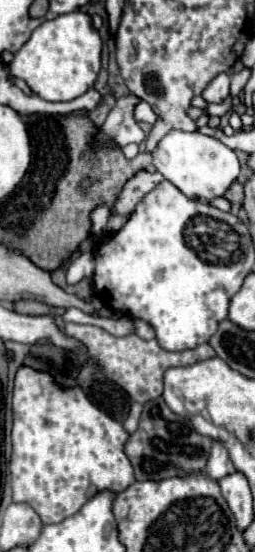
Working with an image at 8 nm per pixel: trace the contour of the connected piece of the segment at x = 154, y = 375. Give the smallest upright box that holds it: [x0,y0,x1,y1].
[65,323,215,403]

